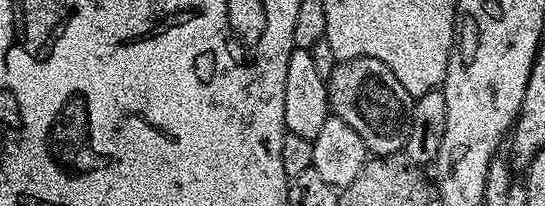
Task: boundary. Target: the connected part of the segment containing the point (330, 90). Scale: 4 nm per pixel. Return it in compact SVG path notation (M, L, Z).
M354 58L336 62L333 76L327 79L327 101L330 113L345 120L345 124L365 140L372 155L398 154L406 147L413 99L405 92L405 84L401 84L381 60Z

